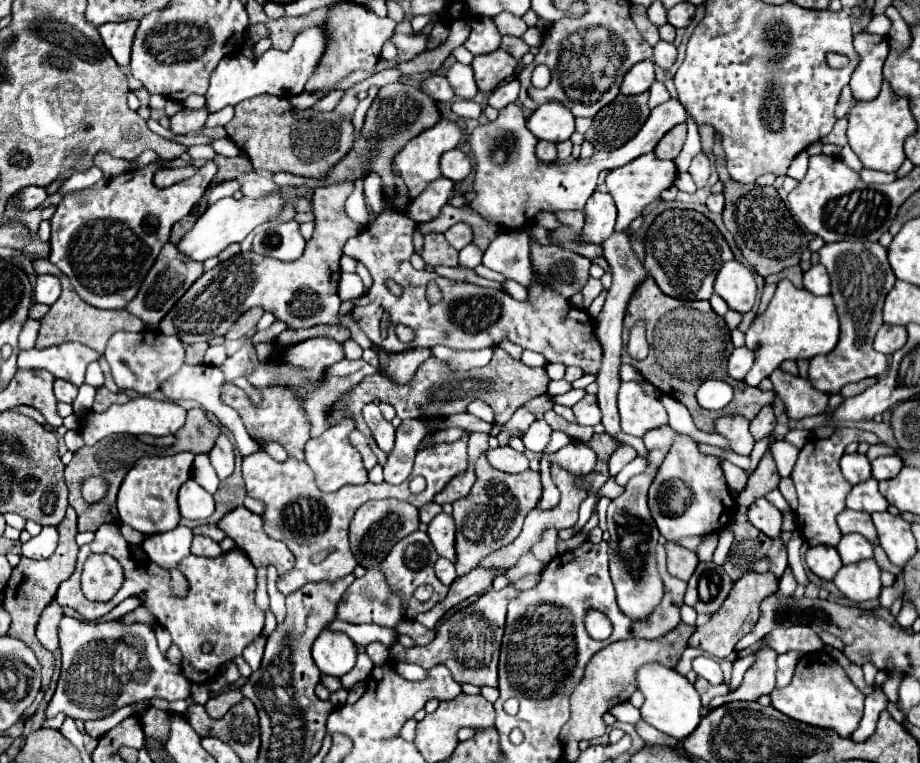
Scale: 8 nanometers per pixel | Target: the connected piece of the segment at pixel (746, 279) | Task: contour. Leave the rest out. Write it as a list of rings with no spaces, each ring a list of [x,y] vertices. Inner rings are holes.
[[[735,259],[723,263],[715,279],[715,293],[725,299],[729,309],[739,313],[751,311],[757,295],[753,273]]]

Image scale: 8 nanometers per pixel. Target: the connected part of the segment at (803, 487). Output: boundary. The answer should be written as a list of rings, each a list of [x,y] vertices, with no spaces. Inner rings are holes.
[[[837,429],[833,437],[829,439],[813,439],[809,441],[797,459],[797,465],[791,473],[791,479],[795,483],[797,495],[799,495],[799,507],[797,507],[797,521],[803,529],[803,535],[809,545],[831,545],[835,547],[839,539],[843,537],[835,517],[845,509],[845,497],[851,491],[851,483],[843,479],[839,469],[839,459],[845,453],[845,447],[851,441],[857,441],[859,431],[857,429]]]

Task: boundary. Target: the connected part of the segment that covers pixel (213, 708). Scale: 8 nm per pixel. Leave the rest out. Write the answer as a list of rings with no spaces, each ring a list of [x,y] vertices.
[[[225,691],[225,693],[219,693],[219,695],[211,697],[211,699],[207,701],[205,709],[207,709],[207,713],[209,713],[211,717],[223,717],[233,705],[241,703],[243,697],[245,697],[245,695],[243,695],[241,691]]]

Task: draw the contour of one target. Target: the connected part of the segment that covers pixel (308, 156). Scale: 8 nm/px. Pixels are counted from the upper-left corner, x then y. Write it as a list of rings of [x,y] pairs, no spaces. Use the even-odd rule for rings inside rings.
[[[273,95],[241,101],[235,107],[235,117],[225,129],[229,139],[251,159],[253,169],[263,177],[273,177],[277,171],[321,177],[337,163],[337,159],[345,157],[355,139],[351,115],[313,109],[295,111],[287,99],[277,99]]]

